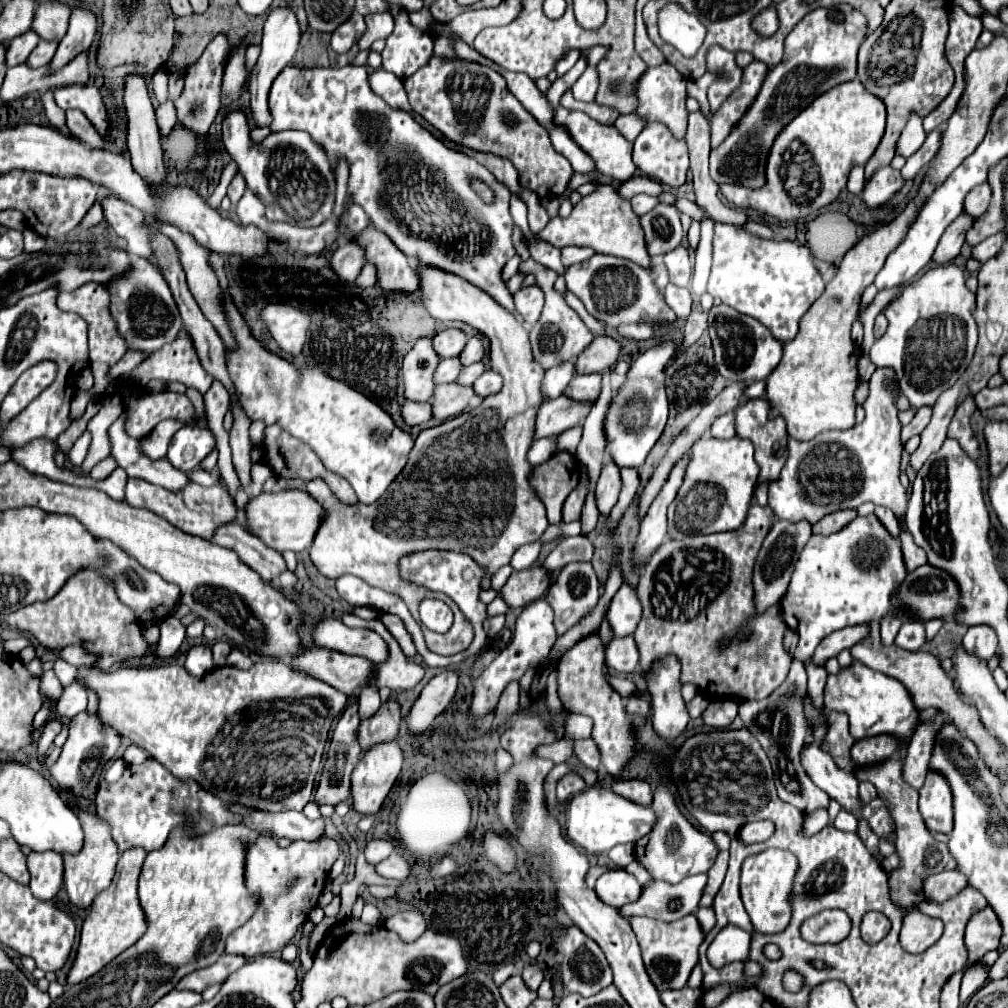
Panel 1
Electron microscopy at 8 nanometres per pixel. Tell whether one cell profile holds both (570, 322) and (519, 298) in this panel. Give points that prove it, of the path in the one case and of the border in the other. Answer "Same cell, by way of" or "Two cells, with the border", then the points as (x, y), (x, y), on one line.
Two cells, with the border (530, 327), (534, 326), (538, 319), (540, 319), (545, 303), (544, 292), (537, 286)

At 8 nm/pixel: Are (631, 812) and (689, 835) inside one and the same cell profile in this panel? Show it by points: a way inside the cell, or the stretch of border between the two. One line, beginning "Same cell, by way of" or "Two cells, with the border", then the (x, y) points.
Two cells, with the border (636, 844), (645, 836), (648, 836), (657, 823), (656, 814), (651, 806)

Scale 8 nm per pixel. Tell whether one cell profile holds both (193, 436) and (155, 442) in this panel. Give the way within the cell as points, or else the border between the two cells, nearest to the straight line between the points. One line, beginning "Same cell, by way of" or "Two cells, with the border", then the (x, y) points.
Two cells, with the border (165, 458), (168, 454), (168, 447), (172, 437), (184, 425)

